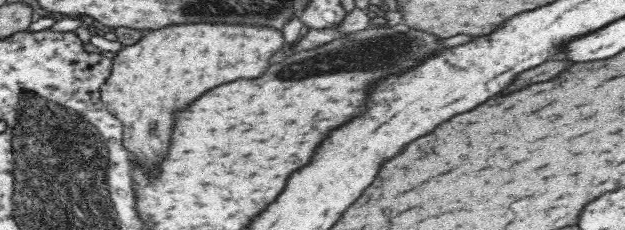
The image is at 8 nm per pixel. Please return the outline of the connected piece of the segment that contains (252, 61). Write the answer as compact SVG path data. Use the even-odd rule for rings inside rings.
M181 24L181 26L165 26L165 30L149 30L139 42L133 44L133 46L123 46L121 50L115 53L112 58L112 67L109 78L104 82L104 85L100 88L101 100L105 103L105 106L122 122L123 134L122 145L135 154L135 160L137 162L145 162L145 164L153 164L161 158L167 156L167 150L169 150L169 138L171 138L171 130L173 130L173 114L177 110L183 110L185 106L189 106L191 100L199 98L203 92L215 88L215 86L221 86L221 84L227 84L227 82L233 82L233 80L239 80L239 78L257 78L261 74L261 70L267 70L269 68L269 58L279 52L284 47L282 30L276 30L271 26L229 26L229 24Z

